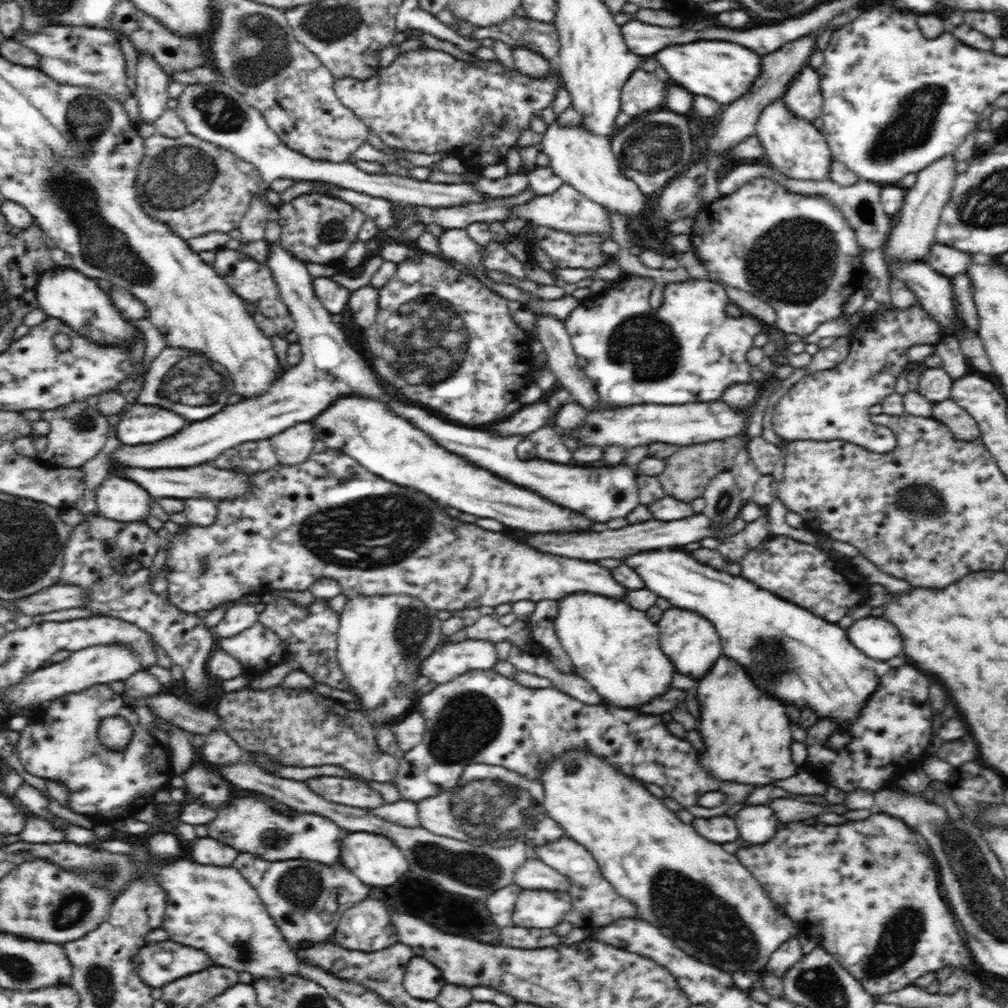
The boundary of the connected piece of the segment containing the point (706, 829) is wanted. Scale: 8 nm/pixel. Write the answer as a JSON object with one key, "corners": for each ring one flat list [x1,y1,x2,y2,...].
{"corners":[[735,810,709,819,694,818,691,825,704,838,710,839,712,842,723,844,725,842,734,842,734,840,740,838,735,823]]}

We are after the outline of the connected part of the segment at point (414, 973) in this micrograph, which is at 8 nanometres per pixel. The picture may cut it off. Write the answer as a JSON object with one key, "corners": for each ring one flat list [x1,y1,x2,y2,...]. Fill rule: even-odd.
{"corners":[[414,956,404,972,403,987,405,992,416,999,436,999,446,980,442,972,424,960,422,956]]}

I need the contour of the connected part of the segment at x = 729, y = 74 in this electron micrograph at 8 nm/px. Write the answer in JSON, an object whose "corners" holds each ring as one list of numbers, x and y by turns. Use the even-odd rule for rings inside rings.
{"corners":[[700,39,696,42,668,44,656,52,660,62,670,77,670,83,678,85,694,95,706,95,718,103,727,105,740,98,759,76,762,56,752,50,732,42]]}

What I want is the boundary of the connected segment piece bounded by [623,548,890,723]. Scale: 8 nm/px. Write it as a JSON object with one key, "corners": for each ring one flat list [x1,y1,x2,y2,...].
{"corners":[[683,548,638,551,634,555,624,556,623,561,639,574,648,590,668,599,673,607,697,611,703,618,709,619,719,634,723,653,742,662,742,666,750,666,750,674,758,678,760,686,774,690,778,698,786,698,786,705,793,704,800,712,808,706,816,713,816,718,832,715,842,723,850,723,859,717,862,704,878,686,882,674,890,670,886,662,870,658,858,650,847,637,846,629,778,598,773,592,734,574,730,568,718,570,706,563,698,563]]}

